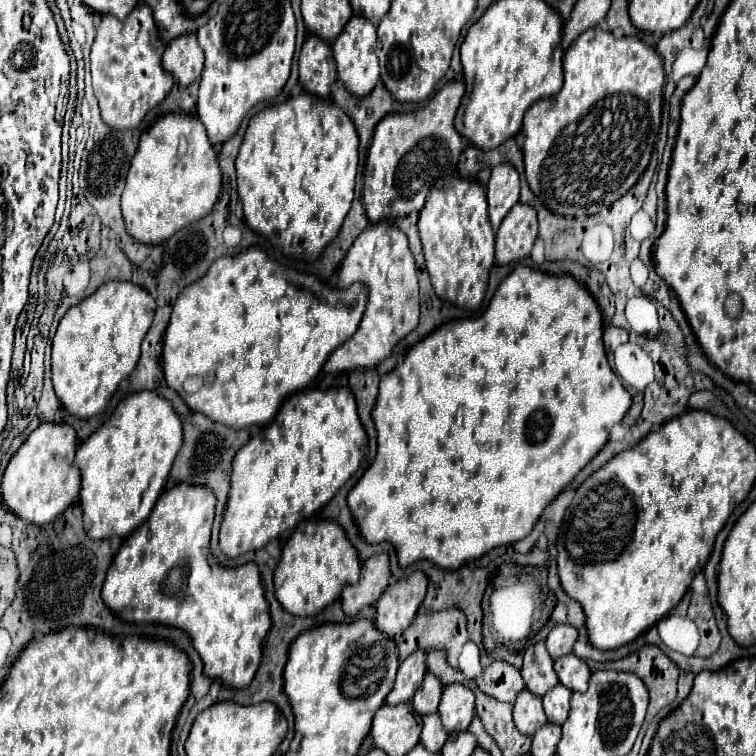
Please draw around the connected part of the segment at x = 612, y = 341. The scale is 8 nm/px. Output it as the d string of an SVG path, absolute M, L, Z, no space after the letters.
M614 325L604 329L604 347L606 347L608 353L612 353L618 345L622 345L626 341L628 341L628 331L626 329L614 327Z

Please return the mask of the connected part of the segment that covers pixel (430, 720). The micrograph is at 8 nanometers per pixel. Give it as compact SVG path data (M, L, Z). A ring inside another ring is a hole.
M432 713L432 715L426 715L426 717L422 717L422 719L424 719L424 721L422 721L422 737L420 737L420 743L422 743L426 749L430 749L430 751L440 753L442 745L444 745L446 739L448 739L448 731L444 729L440 715L438 715L438 713Z

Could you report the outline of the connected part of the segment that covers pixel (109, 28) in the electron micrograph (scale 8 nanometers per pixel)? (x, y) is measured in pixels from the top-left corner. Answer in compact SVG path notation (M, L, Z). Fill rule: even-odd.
M146 3L136 5L130 15L120 21L114 15L102 15L102 23L96 29L96 39L92 45L92 53L90 53L90 67L92 67L92 87L94 87L94 95L100 103L100 113L102 119L108 127L112 129L136 129L140 125L140 121L144 119L144 115L158 105L172 89L174 77L164 71L162 67L162 45L158 49L152 47L150 35L154 31L154 19L152 19L152 9Z

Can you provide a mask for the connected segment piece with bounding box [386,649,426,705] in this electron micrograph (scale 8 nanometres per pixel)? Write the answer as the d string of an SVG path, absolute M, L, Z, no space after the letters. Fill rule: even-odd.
M418 649L418 653L412 653L410 657L406 657L400 663L394 689L388 693L386 703L398 705L402 701L410 701L414 697L418 685L422 683L424 675L426 675L426 651Z

